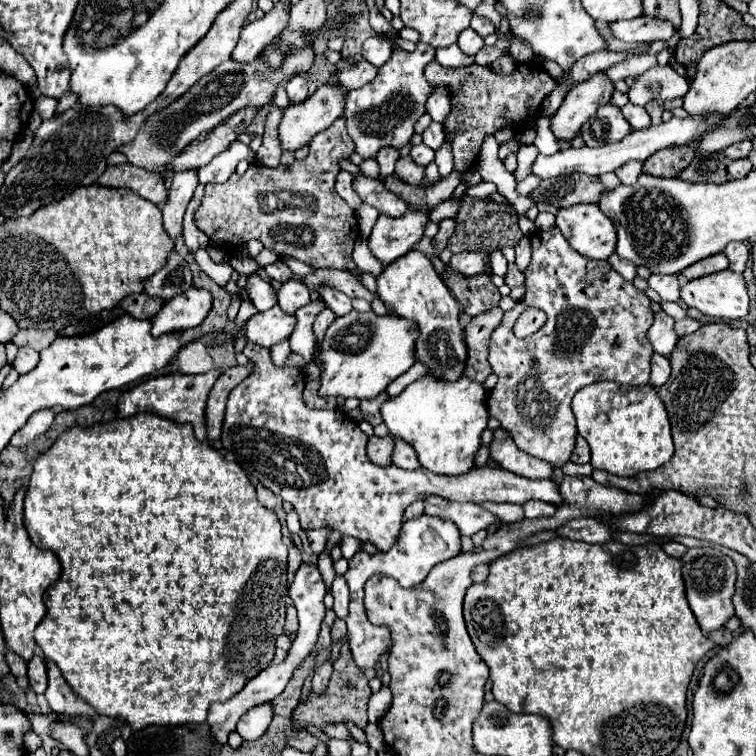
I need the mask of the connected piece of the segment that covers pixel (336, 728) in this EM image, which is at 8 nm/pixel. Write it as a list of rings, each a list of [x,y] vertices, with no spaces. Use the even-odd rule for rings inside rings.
[[[336,723],[336,725],[326,725],[324,733],[326,733],[328,737],[340,739],[340,741],[348,741],[350,745],[352,745],[352,743],[356,743],[356,739],[352,737],[352,733],[350,733],[350,731],[346,729],[346,725],[342,725],[342,723]]]

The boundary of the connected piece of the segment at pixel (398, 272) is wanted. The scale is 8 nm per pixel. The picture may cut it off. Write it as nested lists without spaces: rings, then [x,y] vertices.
[[[408,251],[406,255],[392,261],[378,275],[378,297],[384,305],[392,307],[400,317],[416,321],[420,337],[416,341],[416,359],[430,367],[430,373],[442,379],[458,379],[466,365],[466,343],[462,327],[458,323],[458,303],[436,273],[432,261],[420,251]]]

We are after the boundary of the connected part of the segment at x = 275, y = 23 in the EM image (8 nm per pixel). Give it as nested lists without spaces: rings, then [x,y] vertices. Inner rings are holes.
[[[278,1],[272,11],[268,11],[262,19],[248,23],[238,39],[238,45],[232,51],[232,59],[240,63],[250,63],[258,57],[258,53],[280,33],[286,29],[290,21],[290,5]]]

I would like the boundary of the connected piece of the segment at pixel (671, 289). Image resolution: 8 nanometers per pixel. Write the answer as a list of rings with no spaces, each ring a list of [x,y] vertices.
[[[654,273],[648,279],[650,289],[654,289],[664,301],[678,301],[680,299],[680,281],[676,275],[666,273]]]

